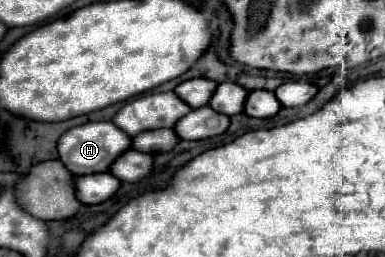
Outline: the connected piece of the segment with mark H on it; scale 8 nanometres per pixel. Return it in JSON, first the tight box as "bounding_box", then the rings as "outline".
{"bounding_box":[58,122,132,174],"outline":[[[88,122],[76,128],[70,128],[60,140],[58,140],[58,154],[60,160],[68,166],[72,174],[96,174],[106,172],[112,162],[122,156],[126,150],[130,150],[132,138],[124,134],[114,122]]]}

